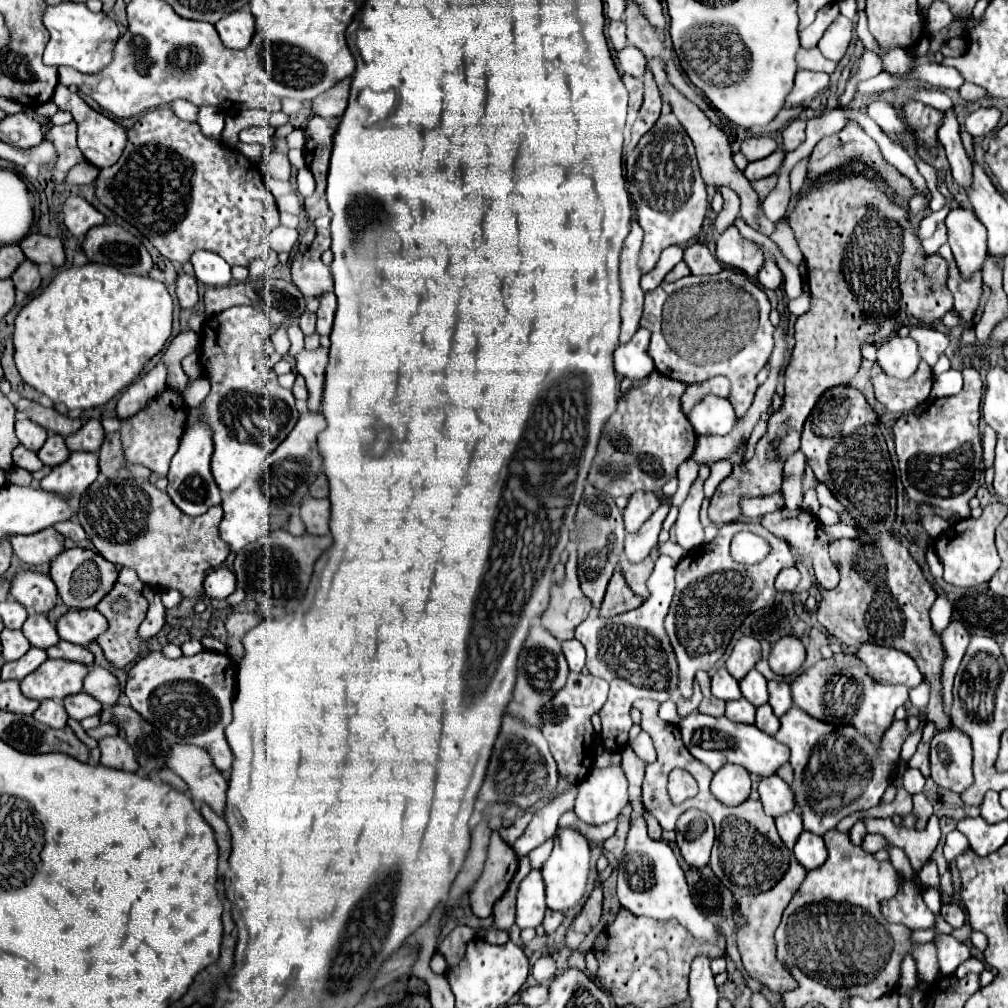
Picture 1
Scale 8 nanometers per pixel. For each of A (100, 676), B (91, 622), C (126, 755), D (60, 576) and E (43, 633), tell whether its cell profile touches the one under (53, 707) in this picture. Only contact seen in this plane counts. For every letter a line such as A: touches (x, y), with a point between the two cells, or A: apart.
A: apart
B: apart
C: apart
D: apart
E: apart

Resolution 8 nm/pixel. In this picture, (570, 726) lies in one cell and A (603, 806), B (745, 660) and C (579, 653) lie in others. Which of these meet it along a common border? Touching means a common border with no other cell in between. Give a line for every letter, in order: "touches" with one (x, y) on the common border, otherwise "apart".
A: touches (586, 777)
B: apart
C: touches (577, 672)

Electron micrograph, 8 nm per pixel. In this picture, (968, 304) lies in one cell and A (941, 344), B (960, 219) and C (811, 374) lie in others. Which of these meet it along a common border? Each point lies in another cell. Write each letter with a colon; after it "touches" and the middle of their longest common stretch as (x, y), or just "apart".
A: apart
B: touches (961, 274)
C: touches (949, 288)

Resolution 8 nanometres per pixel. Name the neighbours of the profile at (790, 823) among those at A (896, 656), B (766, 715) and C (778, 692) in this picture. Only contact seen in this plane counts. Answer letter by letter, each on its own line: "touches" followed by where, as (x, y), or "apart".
A: apart
B: apart
C: apart

